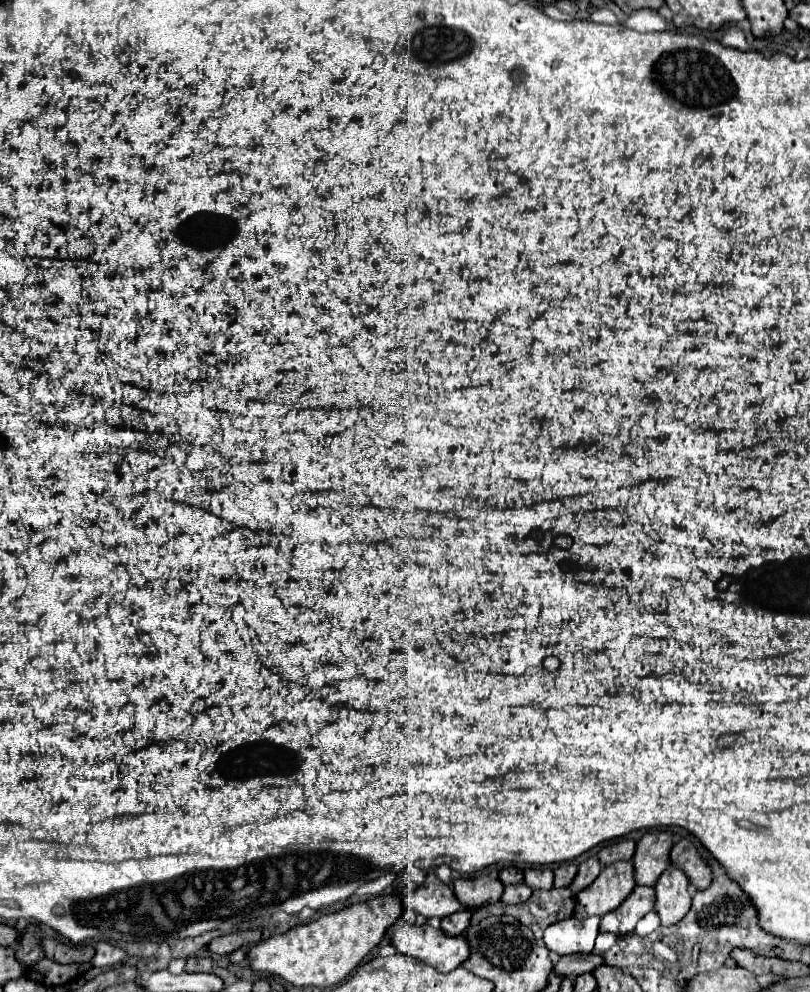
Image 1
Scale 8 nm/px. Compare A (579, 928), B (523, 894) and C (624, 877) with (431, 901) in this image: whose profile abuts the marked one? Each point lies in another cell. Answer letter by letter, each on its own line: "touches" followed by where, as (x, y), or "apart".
A: apart
B: apart
C: apart

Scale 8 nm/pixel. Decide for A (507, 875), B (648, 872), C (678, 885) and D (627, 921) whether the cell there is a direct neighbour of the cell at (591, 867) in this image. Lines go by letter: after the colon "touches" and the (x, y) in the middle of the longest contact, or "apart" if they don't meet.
A: apart
B: apart
C: apart
D: apart

